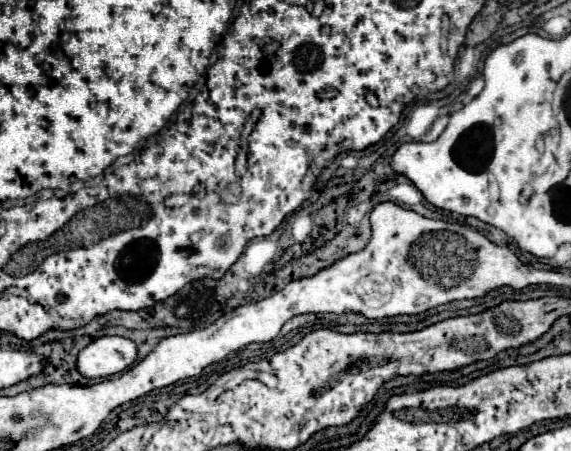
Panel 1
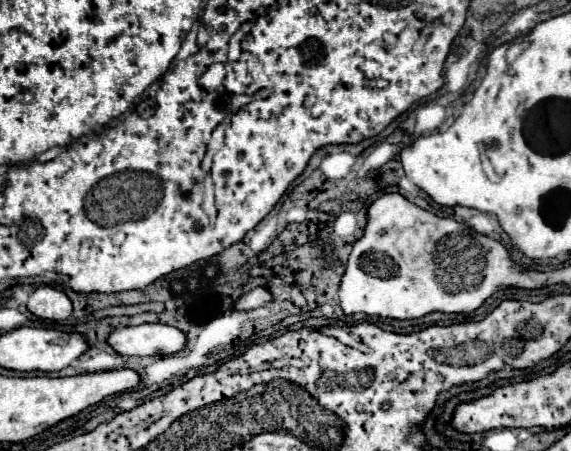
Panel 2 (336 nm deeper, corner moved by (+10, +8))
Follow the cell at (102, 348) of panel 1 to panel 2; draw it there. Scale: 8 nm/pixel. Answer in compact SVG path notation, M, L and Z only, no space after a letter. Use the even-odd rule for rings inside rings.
M140 324L118 328L110 334L108 344L126 356L168 356L186 348L186 334L166 324Z

